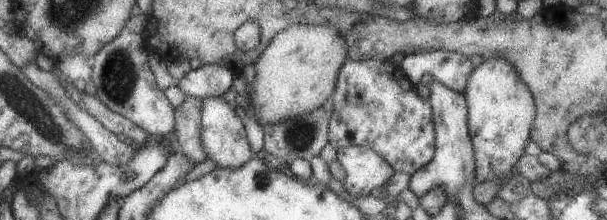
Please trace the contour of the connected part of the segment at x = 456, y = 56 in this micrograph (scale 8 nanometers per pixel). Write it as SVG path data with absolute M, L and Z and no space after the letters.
M434 50L406 54L398 68L414 85L419 83L424 73L430 73L436 82L443 83L449 90L464 93L475 67L468 56L461 53Z

